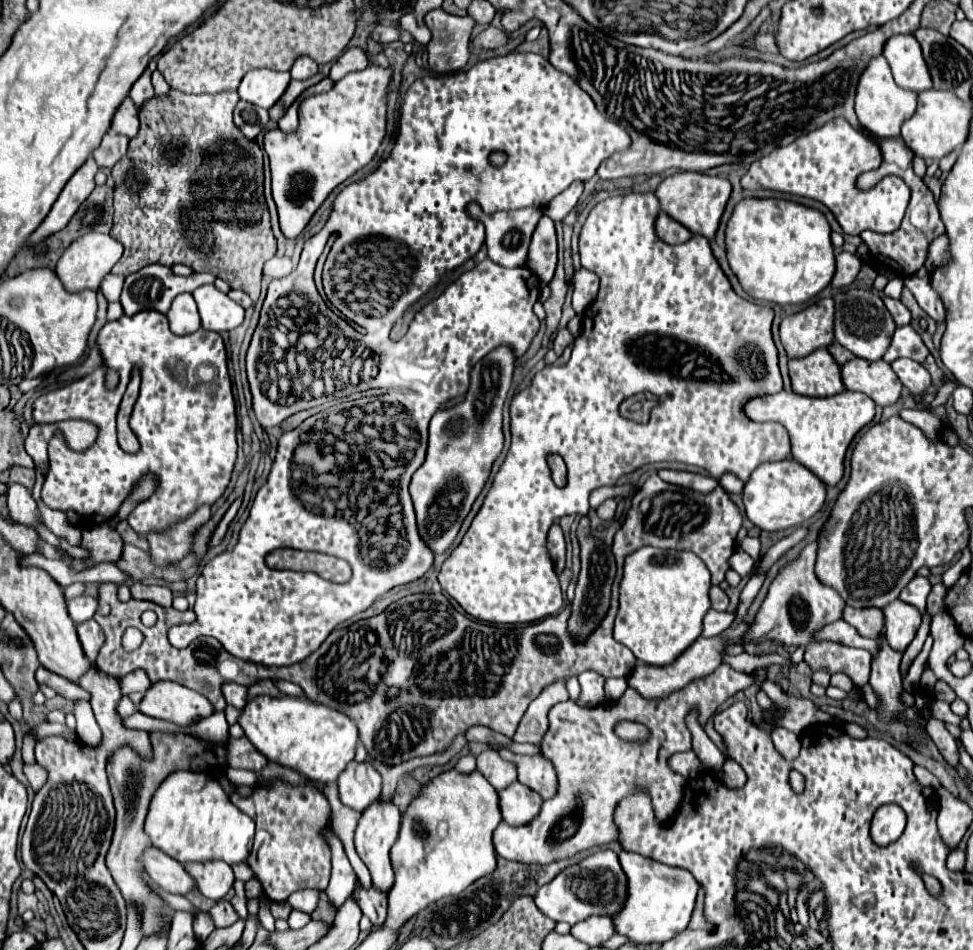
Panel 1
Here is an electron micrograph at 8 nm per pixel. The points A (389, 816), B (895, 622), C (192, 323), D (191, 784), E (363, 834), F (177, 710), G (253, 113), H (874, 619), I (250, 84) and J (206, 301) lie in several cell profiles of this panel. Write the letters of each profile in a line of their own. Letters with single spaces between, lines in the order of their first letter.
A E
B
C
D
F
G
H
I
J

